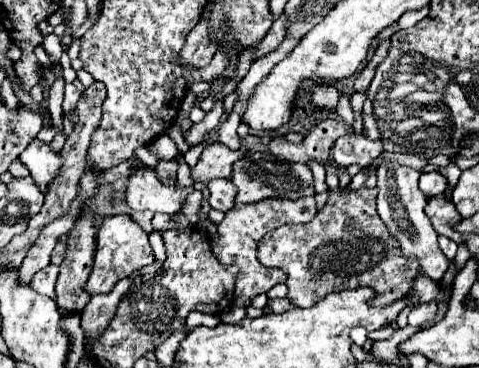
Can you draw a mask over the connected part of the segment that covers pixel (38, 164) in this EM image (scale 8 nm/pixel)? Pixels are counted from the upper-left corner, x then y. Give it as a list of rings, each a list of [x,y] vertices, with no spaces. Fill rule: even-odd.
[[[35,138],[35,142],[31,142],[31,146],[21,154],[21,162],[29,168],[33,182],[39,186],[39,190],[45,194],[49,184],[57,178],[63,160],[59,154],[55,154],[47,144],[39,142]]]

